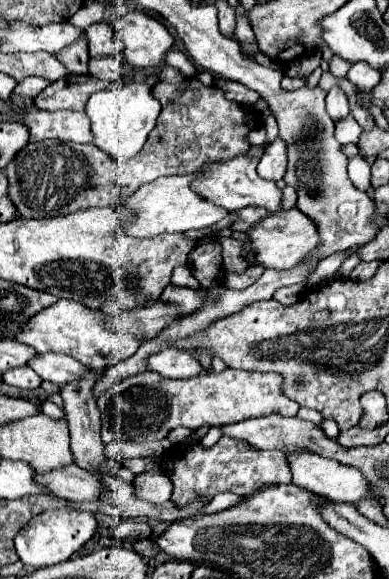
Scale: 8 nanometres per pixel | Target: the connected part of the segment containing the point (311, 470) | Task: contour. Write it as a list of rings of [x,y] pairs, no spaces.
[[[296,453],[296,455],[286,455],[290,469],[292,469],[292,483],[298,487],[304,487],[316,495],[326,495],[332,501],[348,501],[348,503],[358,503],[366,493],[370,493],[366,479],[360,475],[358,469],[354,467],[344,467],[338,461],[324,459],[314,453]]]

